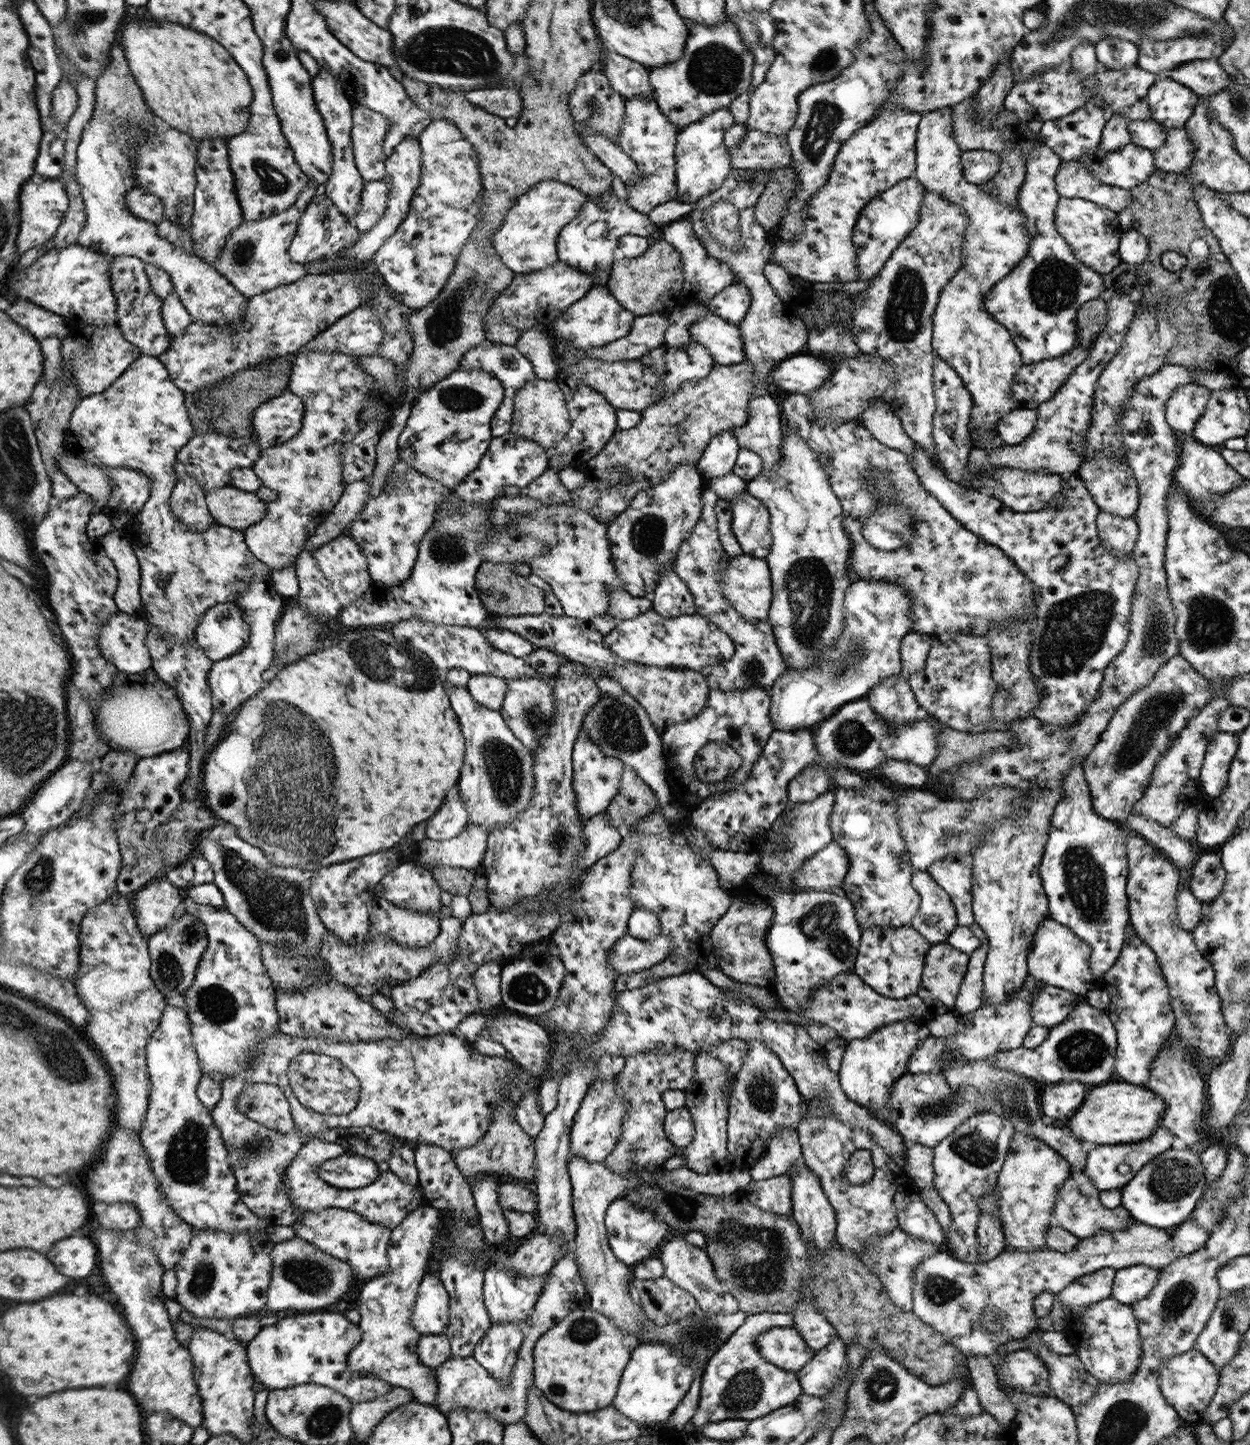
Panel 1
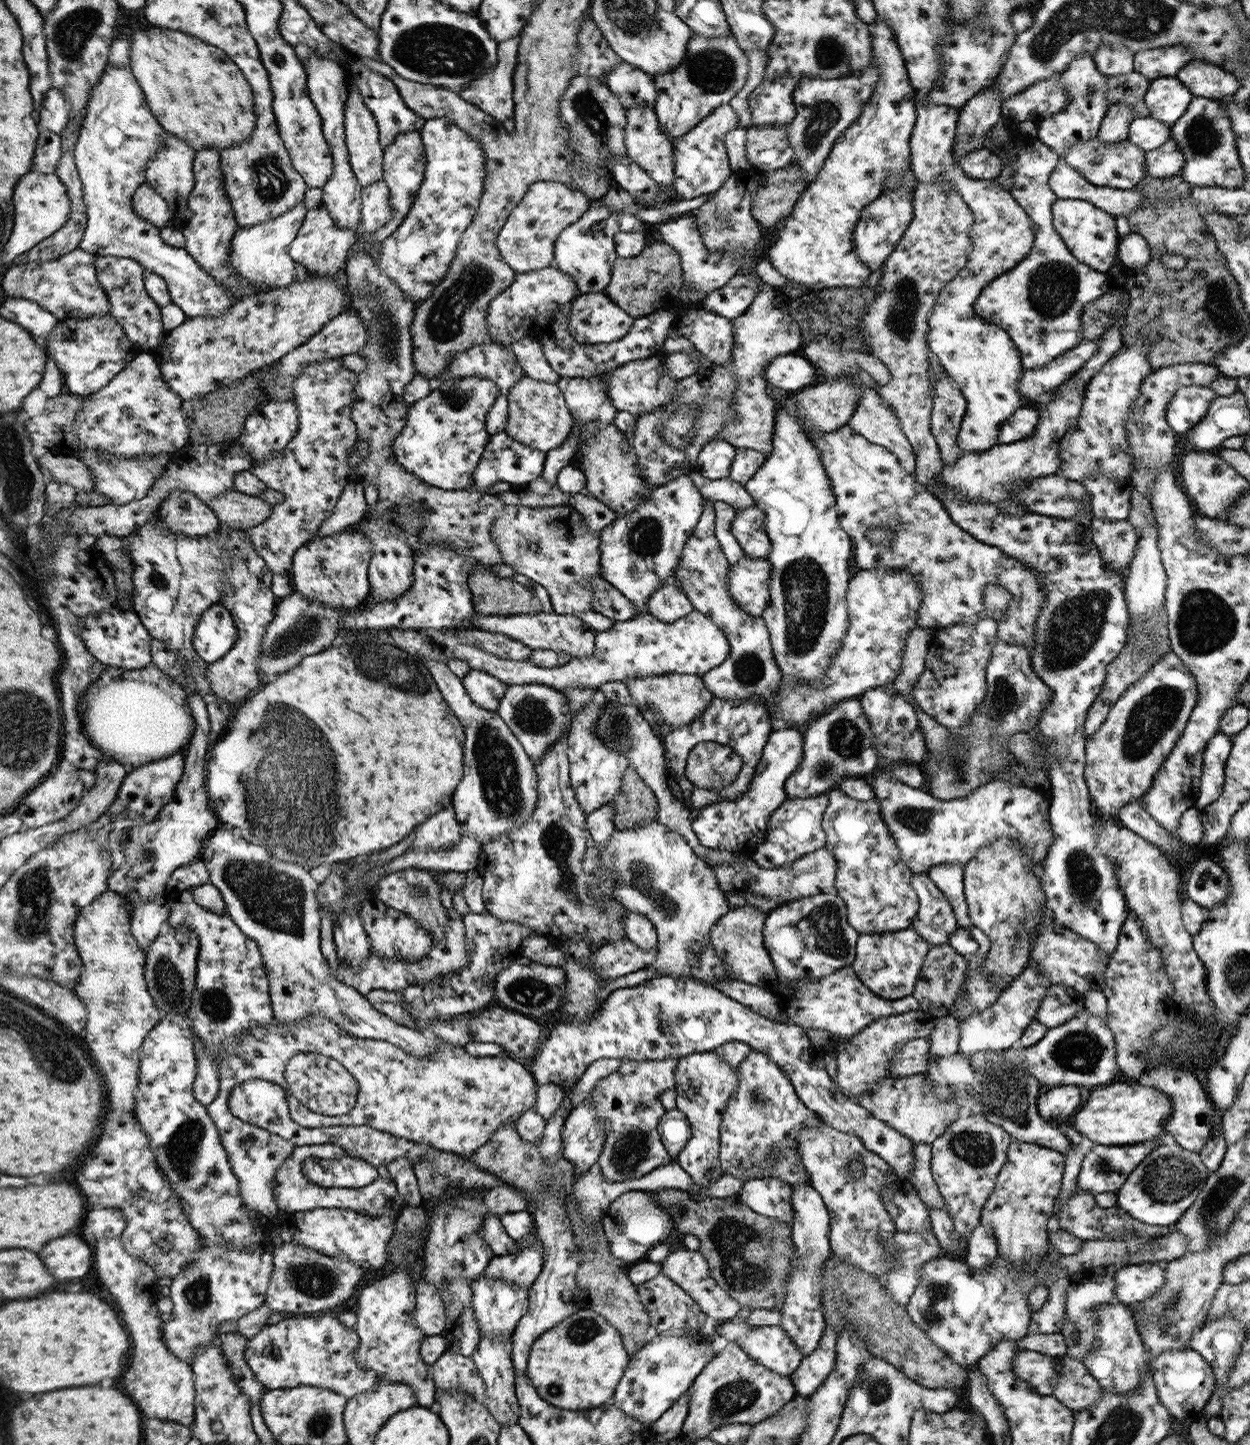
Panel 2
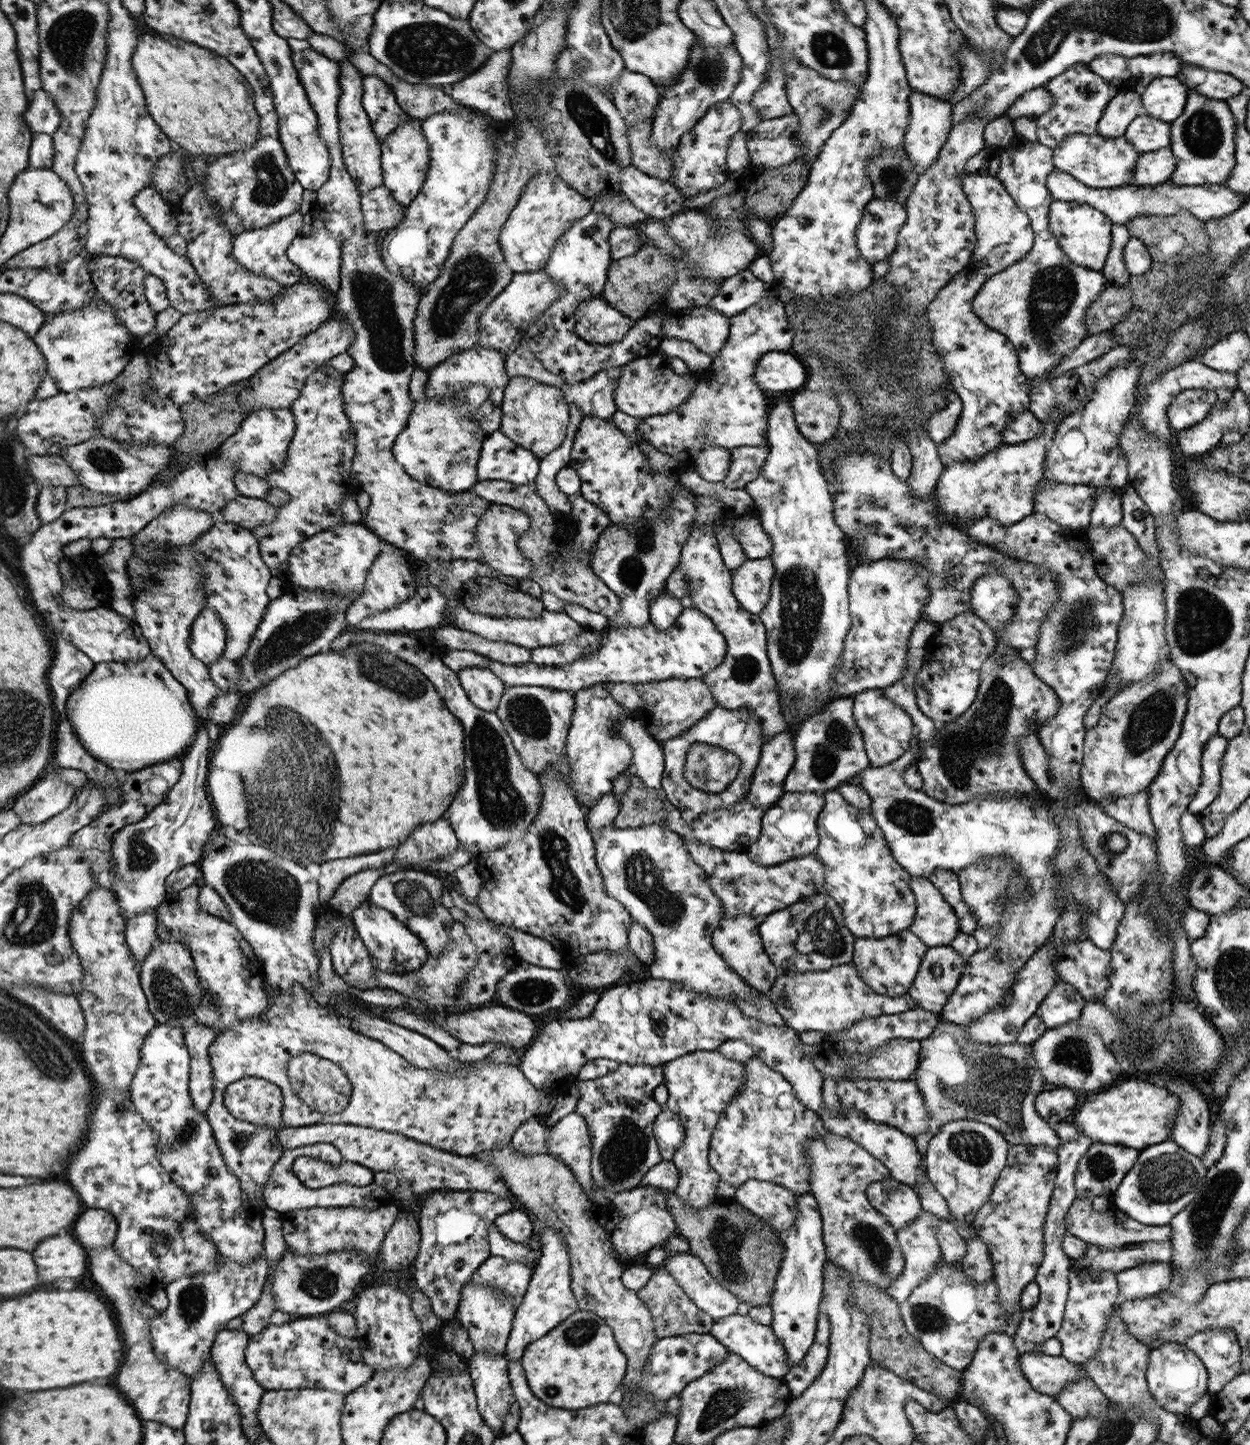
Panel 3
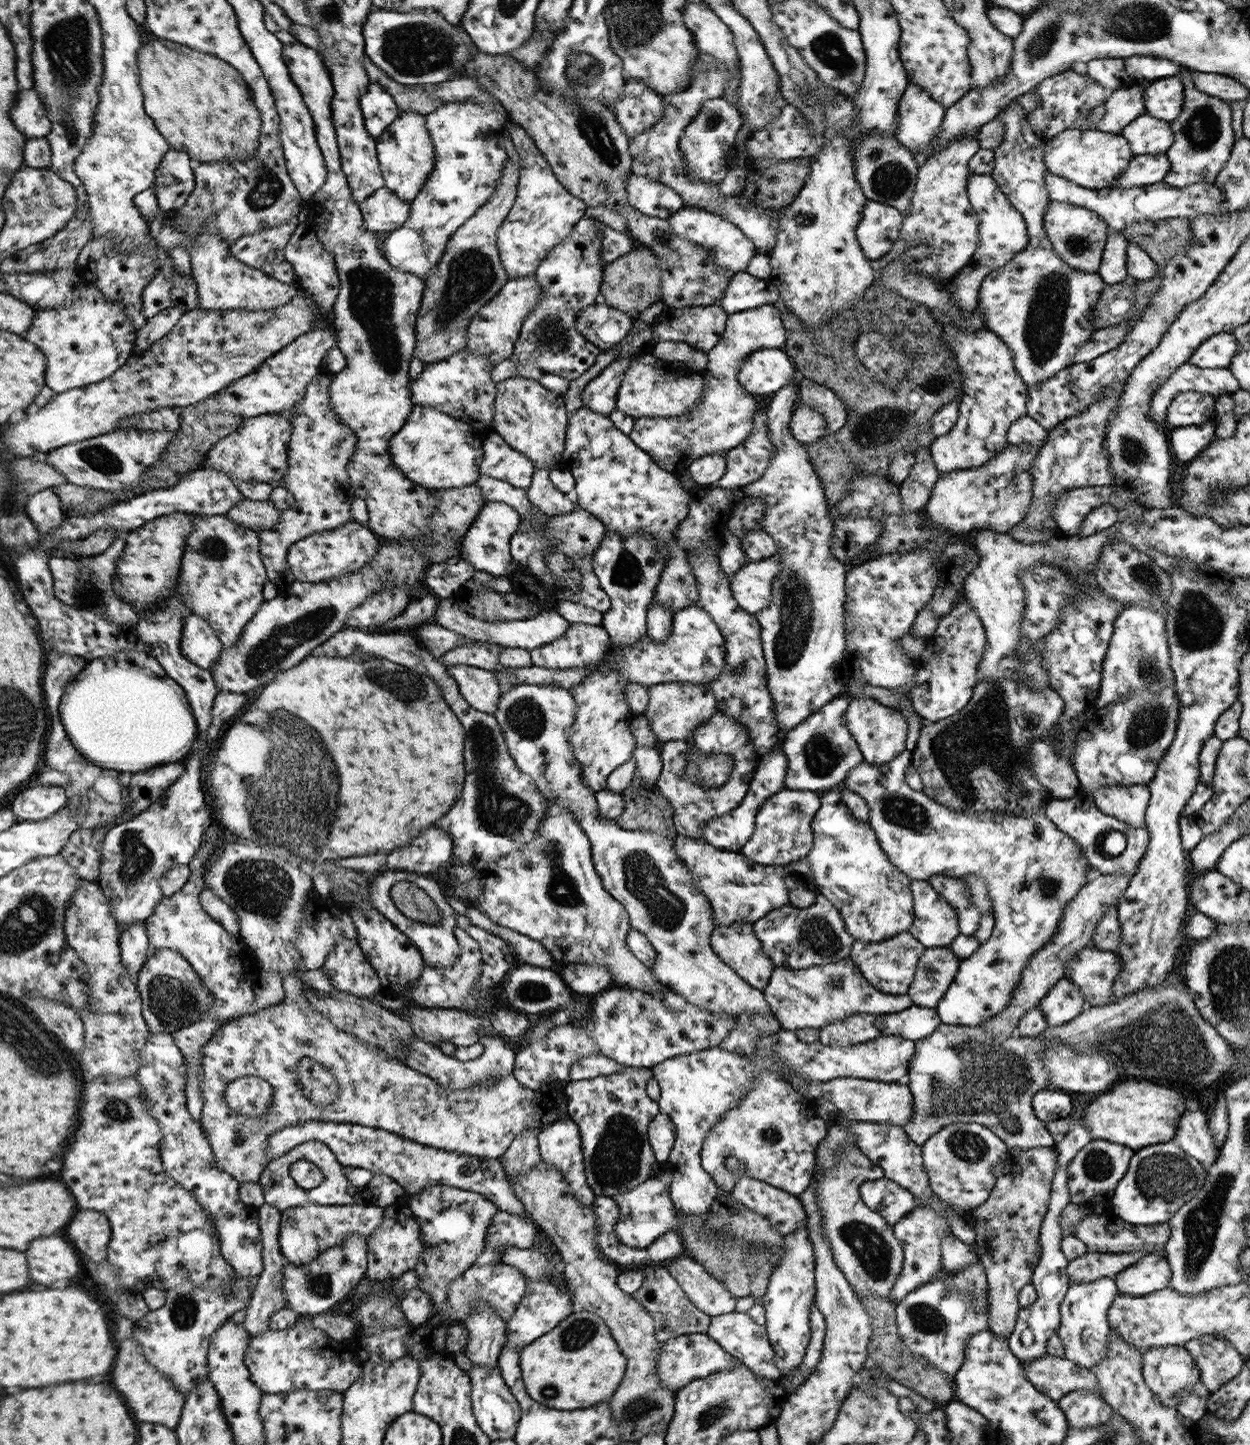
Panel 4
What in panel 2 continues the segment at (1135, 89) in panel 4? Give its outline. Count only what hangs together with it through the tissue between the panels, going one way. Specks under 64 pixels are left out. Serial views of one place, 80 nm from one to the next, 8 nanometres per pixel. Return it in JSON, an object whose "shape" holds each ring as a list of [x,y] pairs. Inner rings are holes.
{"shape":[[[1120,102],[1110,105],[1098,132],[1098,139],[1104,144],[1118,144],[1128,140],[1129,127],[1134,121],[1134,110]]]}

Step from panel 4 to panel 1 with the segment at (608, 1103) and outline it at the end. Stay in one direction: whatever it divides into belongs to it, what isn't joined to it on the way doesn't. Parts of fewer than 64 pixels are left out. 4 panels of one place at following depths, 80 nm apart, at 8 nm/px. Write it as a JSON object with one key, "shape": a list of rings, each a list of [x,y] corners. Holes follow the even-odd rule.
{"shape":[[[674,1047],[656,1052],[641,1052],[639,1055],[625,1057],[624,1070],[616,1075],[616,1095],[618,1099],[628,1101],[626,1114],[622,1119],[622,1134],[618,1138],[616,1148],[608,1154],[604,1162],[611,1171],[620,1175],[632,1175],[635,1168],[662,1166],[664,1169],[685,1167],[685,1157],[682,1149],[676,1149],[666,1133],[664,1119],[667,1114],[662,1095],[667,1090],[687,1090],[695,1086],[694,1060],[696,1054],[684,1048]]]}

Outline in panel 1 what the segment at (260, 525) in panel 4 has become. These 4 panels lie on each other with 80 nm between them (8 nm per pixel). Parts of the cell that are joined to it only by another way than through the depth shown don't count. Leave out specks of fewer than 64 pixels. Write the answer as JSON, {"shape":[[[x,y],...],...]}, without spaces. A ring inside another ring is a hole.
{"shape":[[[232,485],[213,488],[205,496],[215,522],[230,528],[247,530],[267,514],[266,502],[260,500],[256,493],[246,492]]]}

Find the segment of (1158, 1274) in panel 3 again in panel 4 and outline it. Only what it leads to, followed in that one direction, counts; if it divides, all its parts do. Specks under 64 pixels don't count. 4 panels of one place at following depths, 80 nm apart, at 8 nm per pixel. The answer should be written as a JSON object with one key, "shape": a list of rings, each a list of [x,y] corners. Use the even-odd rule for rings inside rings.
{"shape":[[[1150,1253],[1113,1277],[1120,1293],[1133,1297],[1161,1291],[1169,1286],[1171,1268],[1164,1255]]]}

